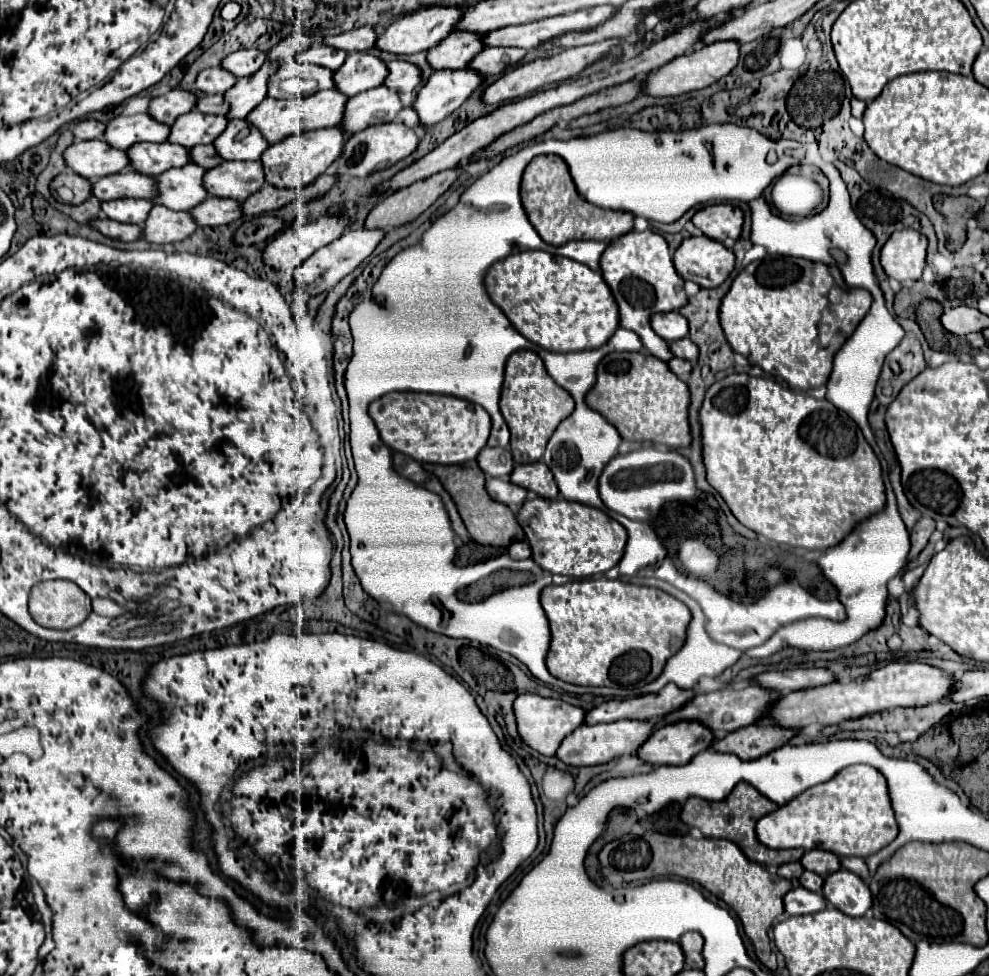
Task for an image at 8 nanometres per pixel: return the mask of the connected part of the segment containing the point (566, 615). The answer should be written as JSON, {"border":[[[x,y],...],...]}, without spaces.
{"border":[[[605,577],[601,579],[583,579],[583,581],[569,581],[565,585],[549,585],[541,591],[541,607],[545,609],[545,615],[551,623],[551,645],[549,645],[549,651],[547,651],[547,669],[553,677],[565,681],[565,683],[573,683],[573,685],[605,685],[605,687],[615,687],[615,685],[623,685],[623,687],[643,687],[651,681],[655,681],[663,667],[665,667],[665,661],[675,655],[681,645],[685,643],[685,631],[687,631],[687,625],[691,621],[691,613],[687,609],[685,603],[679,603],[675,597],[671,597],[669,593],[661,591],[661,589],[653,589],[653,587],[639,587],[639,585],[629,585],[629,583],[623,583],[619,579],[615,581],[609,581]]]}

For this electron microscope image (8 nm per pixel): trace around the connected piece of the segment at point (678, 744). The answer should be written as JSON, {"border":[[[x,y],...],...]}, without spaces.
{"border":[[[679,721],[655,729],[647,741],[637,749],[637,757],[653,767],[659,765],[683,765],[695,757],[695,753],[709,749],[713,733],[691,721]]]}

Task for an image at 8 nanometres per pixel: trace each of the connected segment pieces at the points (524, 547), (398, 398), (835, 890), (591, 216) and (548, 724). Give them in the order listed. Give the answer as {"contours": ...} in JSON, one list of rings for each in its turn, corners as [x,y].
{"contours":[[[[515,541],[515,543],[509,547],[509,555],[511,555],[513,559],[527,559],[527,557],[531,557],[529,543],[527,543],[527,541]]],[[[389,393],[369,405],[381,439],[395,451],[419,463],[455,465],[477,457],[487,445],[491,419],[481,405],[459,397],[433,393]]],[[[839,869],[825,879],[823,897],[851,917],[861,917],[871,907],[871,891],[861,877],[847,869]]],[[[537,155],[523,173],[521,181],[521,203],[523,209],[539,233],[549,245],[563,245],[573,239],[615,239],[633,229],[633,215],[623,211],[605,211],[587,203],[575,191],[567,163],[559,155]]],[[[523,693],[523,695],[515,697],[513,711],[515,711],[517,731],[519,731],[521,741],[531,749],[539,751],[541,755],[555,755],[563,737],[567,737],[567,733],[571,733],[579,725],[583,725],[583,717],[585,717],[585,711],[581,707],[573,707],[559,699],[545,699],[535,693]]]]}

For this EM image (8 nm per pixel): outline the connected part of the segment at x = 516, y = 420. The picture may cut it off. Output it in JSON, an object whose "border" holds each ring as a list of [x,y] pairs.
{"border":[[[515,351],[505,363],[505,379],[501,387],[501,413],[511,431],[511,453],[515,463],[541,461],[545,445],[557,425],[571,415],[573,397],[561,389],[545,371],[541,357],[533,351]]]}

